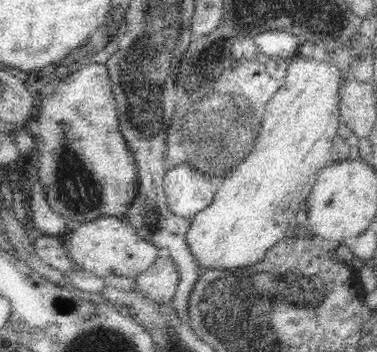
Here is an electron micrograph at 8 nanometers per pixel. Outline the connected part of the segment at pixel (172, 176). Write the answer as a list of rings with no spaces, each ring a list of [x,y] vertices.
[[[186,164],[167,169],[163,180],[170,210],[186,219],[206,210],[220,187],[216,179]]]

